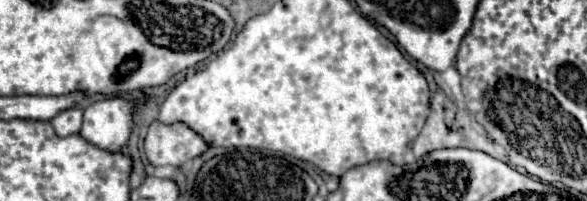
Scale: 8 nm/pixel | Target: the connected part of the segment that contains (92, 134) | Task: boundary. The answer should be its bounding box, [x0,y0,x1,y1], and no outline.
[81,96,135,152]

